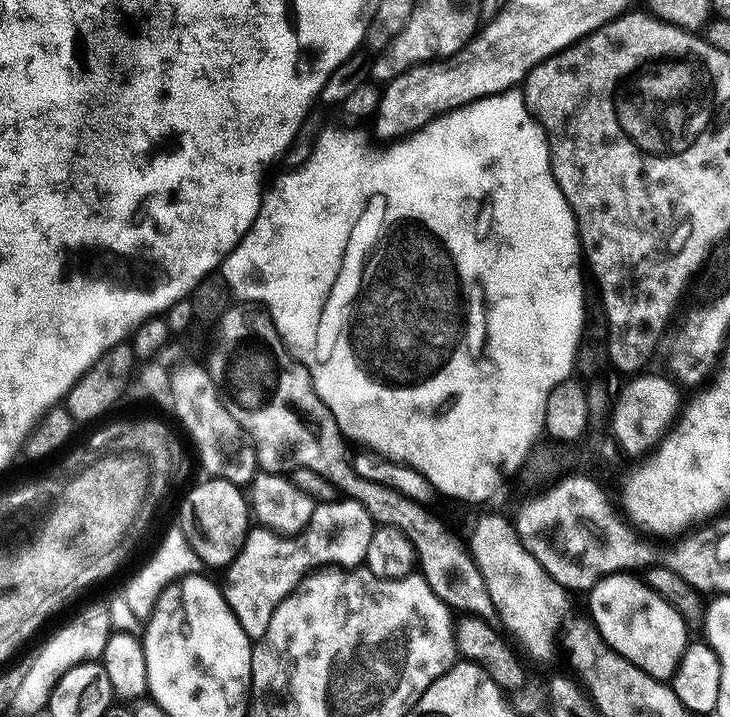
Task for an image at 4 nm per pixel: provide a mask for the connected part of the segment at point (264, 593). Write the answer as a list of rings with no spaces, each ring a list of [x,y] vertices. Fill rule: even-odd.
[[[351,498],[316,504],[309,524],[296,535],[280,535],[268,527],[253,527],[222,579],[224,597],[242,630],[246,630],[253,642],[260,640],[266,634],[266,626],[270,626],[276,607],[309,572],[325,566],[347,570],[363,565],[373,531],[372,515]]]

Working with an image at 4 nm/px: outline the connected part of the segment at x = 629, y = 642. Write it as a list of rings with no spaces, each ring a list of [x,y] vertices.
[[[623,571],[614,572],[610,576],[602,577],[594,587],[588,589],[586,593],[586,599],[588,599],[588,612],[590,615],[592,615],[592,624],[594,627],[596,627],[593,628],[595,635],[599,636],[601,641],[603,641],[603,643],[608,647],[612,648],[613,651],[617,653],[617,655],[624,658],[626,662],[630,662],[636,666],[638,670],[642,670],[648,674],[650,678],[665,682],[671,681],[672,676],[676,672],[676,667],[680,665],[680,659],[682,658],[684,649],[687,648],[690,643],[690,637],[688,637],[688,628],[686,625],[684,625],[685,617],[680,611],[677,610],[676,605],[666,602],[666,598],[659,596],[659,594],[656,592],[656,589],[652,588],[649,584],[645,584],[643,579],[640,579],[637,575],[636,577],[628,575],[632,574],[625,574]]]

